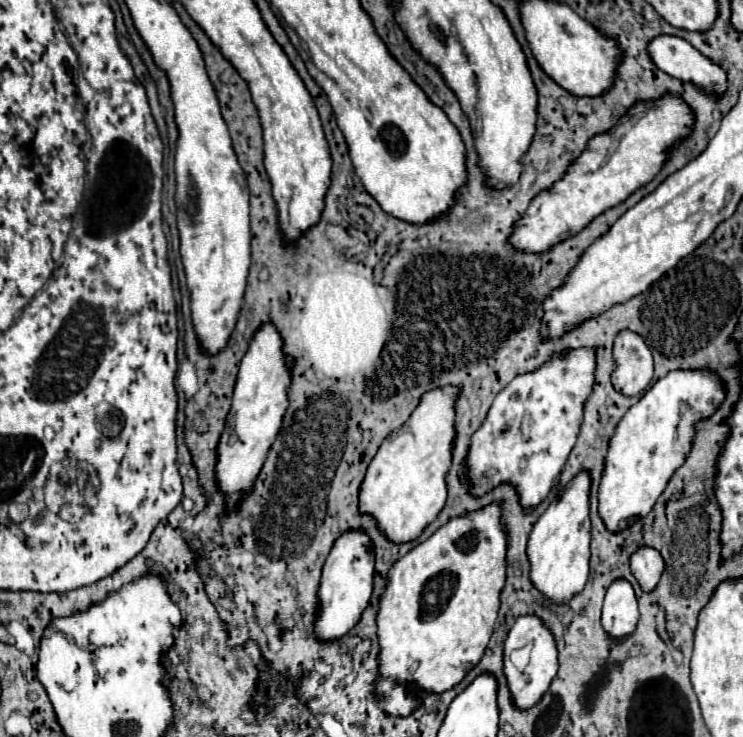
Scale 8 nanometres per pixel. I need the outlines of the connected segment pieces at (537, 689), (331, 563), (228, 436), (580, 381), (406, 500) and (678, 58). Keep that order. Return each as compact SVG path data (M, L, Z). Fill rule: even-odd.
M522 615L516 619L514 627L510 629L508 633L508 639L504 643L504 673L506 673L506 679L508 679L508 687L510 687L510 693L512 693L512 699L514 703L520 707L520 709L526 709L526 707L532 707L534 703L538 703L538 699L546 693L548 685L552 683L554 675L558 671L558 647L556 647L556 639L554 639L554 633L544 625L544 621L536 615ZM532 643L532 655L530 655L530 661L524 669L518 669L512 661L510 661L510 653L518 647L524 647Z
M362 527L350 529L336 539L324 563L322 583L318 591L320 615L318 615L316 631L320 639L340 639L342 635L346 635L346 631L350 631L358 623L362 611L366 609L374 587L374 563L376 563L370 541L372 539Z
M272 321L262 323L248 345L246 355L242 357L238 379L234 385L232 411L226 419L226 429L218 443L218 463L216 479L218 487L226 493L226 503L236 505L240 497L250 491L270 445L274 443L282 417L288 409L288 391L292 383L294 359L284 353L284 339Z
M578 347L578 349L566 349L562 355L552 355L546 359L538 369L532 373L516 375L494 399L486 421L482 427L474 433L472 445L468 451L468 469L470 479L474 483L472 493L482 495L494 485L506 481L516 485L520 493L520 503L530 511L530 507L536 507L542 499L546 499L548 491L552 489L554 481L558 479L570 451L576 445L580 425L584 419L584 405L594 389L594 371L596 371L596 353L598 347Z
M444 385L422 393L410 419L384 439L368 467L360 495L362 511L374 515L386 537L394 543L416 539L446 503L448 489L444 477L452 467L458 397L458 385Z
M660 35L658 39L650 41L650 57L654 59L654 65L660 67L664 73L680 79L680 81L688 81L694 83L696 87L700 87L708 97L722 97L726 93L726 71L714 63L712 59L708 59L706 55L702 55L698 49L694 49L690 43L686 43L680 37L670 37L670 35Z

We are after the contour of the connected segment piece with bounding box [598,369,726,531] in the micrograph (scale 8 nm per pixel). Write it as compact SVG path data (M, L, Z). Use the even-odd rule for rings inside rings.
M676 369L658 379L642 399L630 407L630 411L618 423L618 431L610 441L606 457L606 469L600 483L600 505L602 515L610 531L622 531L634 519L646 517L656 499L666 489L666 483L678 467L690 455L696 441L696 423L714 415L726 399L724 381L706 369ZM688 403L686 417L678 415L678 405ZM678 427L678 439L676 439Z

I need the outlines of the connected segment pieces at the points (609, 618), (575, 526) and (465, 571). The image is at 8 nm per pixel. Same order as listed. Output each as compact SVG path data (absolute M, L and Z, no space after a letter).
M616 579L604 599L602 607L602 627L614 639L630 635L638 623L638 603L630 581Z
M578 471L574 479L566 487L562 487L560 495L534 523L534 529L528 539L528 555L532 565L530 579L548 599L554 599L554 603L566 603L566 599L572 599L588 581L590 485L590 471Z
M492 501L478 511L450 519L434 535L394 563L378 611L378 639L382 647L382 683L378 685L378 697L382 699L386 713L406 717L418 707L418 699L410 697L404 691L404 685L412 683L418 689L442 693L460 683L466 671L480 661L500 609L500 593L506 583L508 565L506 553L508 533L504 525L504 509L500 501Z

